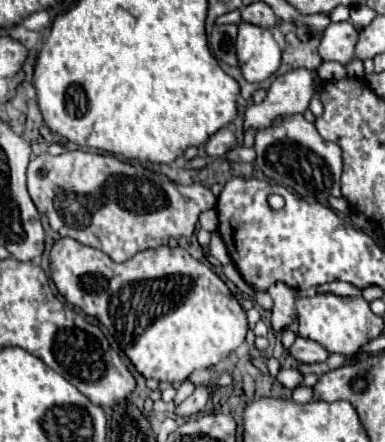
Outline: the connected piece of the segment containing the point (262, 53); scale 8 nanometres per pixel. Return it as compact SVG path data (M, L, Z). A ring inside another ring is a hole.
M252 23L238 25L236 53L242 73L248 81L264 81L280 67L280 47L274 41L272 33L264 27Z

